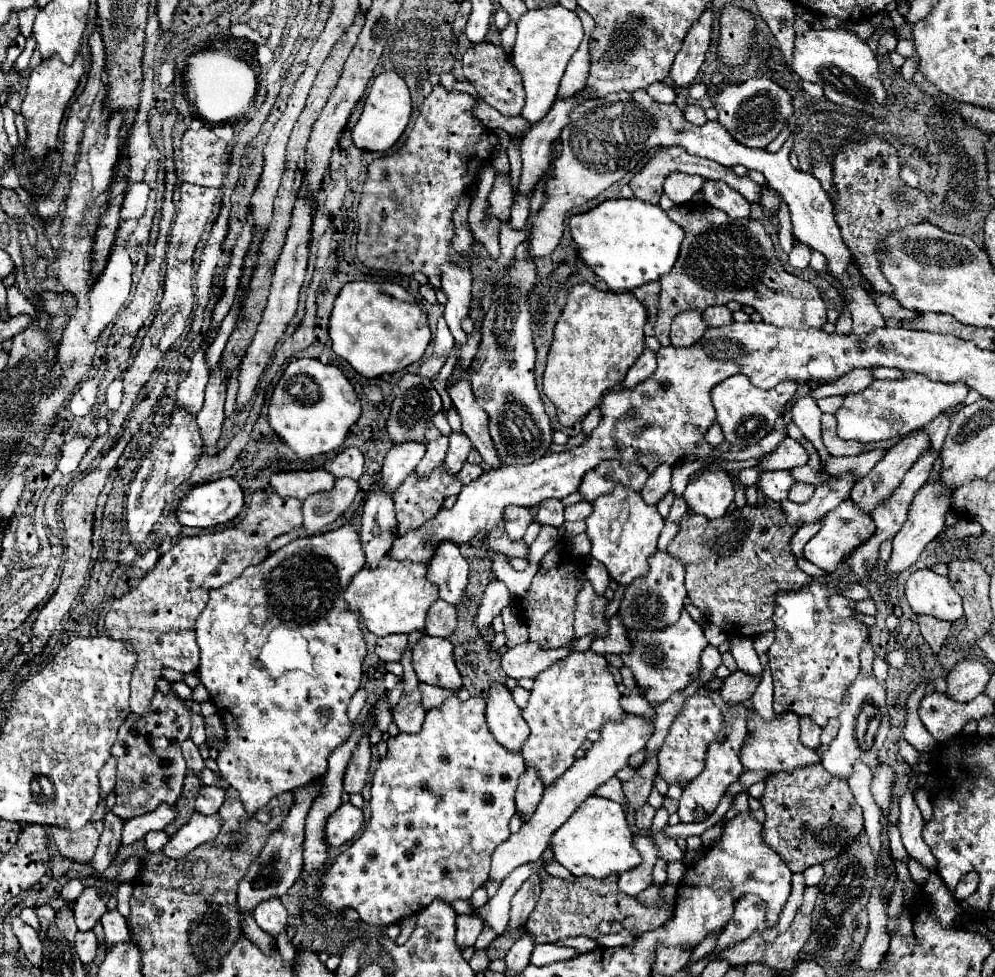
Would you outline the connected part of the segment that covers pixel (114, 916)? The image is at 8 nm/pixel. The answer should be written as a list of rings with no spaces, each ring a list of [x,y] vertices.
[[[114,909],[114,911],[106,911],[106,913],[102,915],[100,921],[102,921],[104,933],[106,933],[106,947],[112,947],[112,943],[130,941],[126,919],[118,913],[118,909]]]

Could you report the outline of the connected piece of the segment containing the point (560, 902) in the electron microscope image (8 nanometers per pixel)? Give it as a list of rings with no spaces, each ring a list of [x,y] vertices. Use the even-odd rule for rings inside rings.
[[[542,877],[542,893],[540,899],[534,907],[534,911],[530,913],[528,921],[524,923],[524,929],[534,937],[536,943],[552,943],[552,941],[560,941],[566,937],[576,937],[576,935],[586,935],[596,939],[598,935],[598,923],[600,921],[620,921],[624,929],[628,929],[634,937],[652,931],[660,925],[664,925],[671,917],[671,912],[676,899],[677,887],[674,885],[666,884],[664,886],[664,905],[661,907],[644,907],[640,903],[636,903],[634,897],[624,895],[622,891],[618,891],[616,887],[616,879],[576,879],[572,881],[564,881],[558,877]]]

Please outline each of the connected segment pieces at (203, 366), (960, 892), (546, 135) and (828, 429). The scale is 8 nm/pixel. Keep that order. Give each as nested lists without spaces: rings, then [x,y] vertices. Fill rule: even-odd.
[[[208,341],[200,345],[200,349],[192,357],[192,367],[188,377],[178,385],[178,407],[184,407],[186,411],[198,413],[204,403],[204,387],[208,383],[208,363],[206,363],[206,351]]]
[[[972,871],[970,875],[964,875],[964,879],[960,879],[960,883],[956,885],[956,891],[954,891],[954,897],[958,899],[958,901],[962,901],[962,899],[966,899],[968,895],[972,895],[974,891],[976,891],[976,887],[978,887],[978,875],[976,875],[976,871]]]
[[[558,99],[548,115],[534,123],[528,135],[522,137],[522,173],[520,173],[520,187],[522,195],[528,195],[536,189],[540,179],[546,175],[550,165],[550,151],[552,143],[560,137],[562,127],[568,123],[570,109],[580,105],[584,99]]]
[[[830,413],[822,415],[822,441],[830,455],[846,457],[846,455],[860,455],[864,453],[864,443],[848,443],[836,435],[836,417]]]

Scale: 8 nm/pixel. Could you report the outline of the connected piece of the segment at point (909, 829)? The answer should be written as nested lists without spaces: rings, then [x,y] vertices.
[[[910,781],[908,791],[900,799],[898,829],[900,829],[902,845],[908,851],[910,859],[918,861],[922,867],[926,867],[930,873],[934,873],[934,869],[936,869],[936,857],[932,855],[932,851],[928,849],[928,845],[922,839],[924,819],[920,815],[920,809],[918,809],[914,797],[912,797],[912,789],[914,789],[914,781]]]

